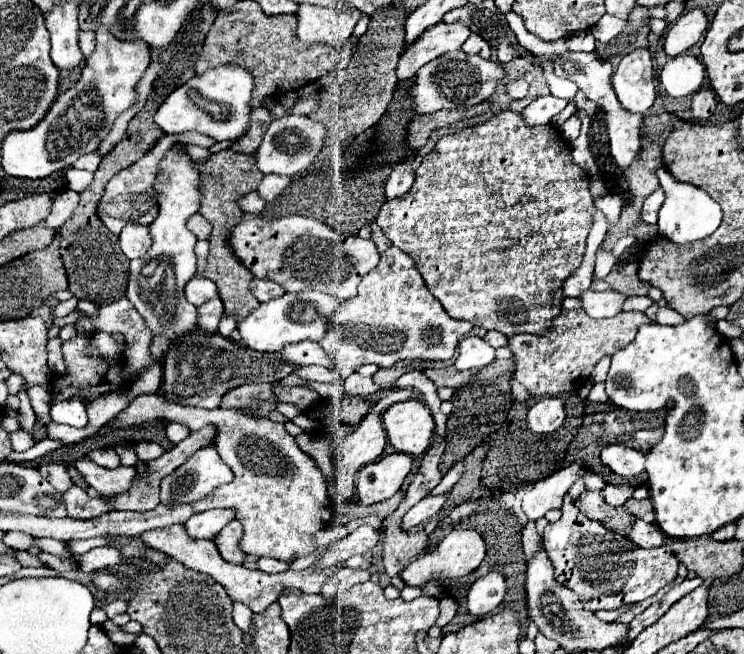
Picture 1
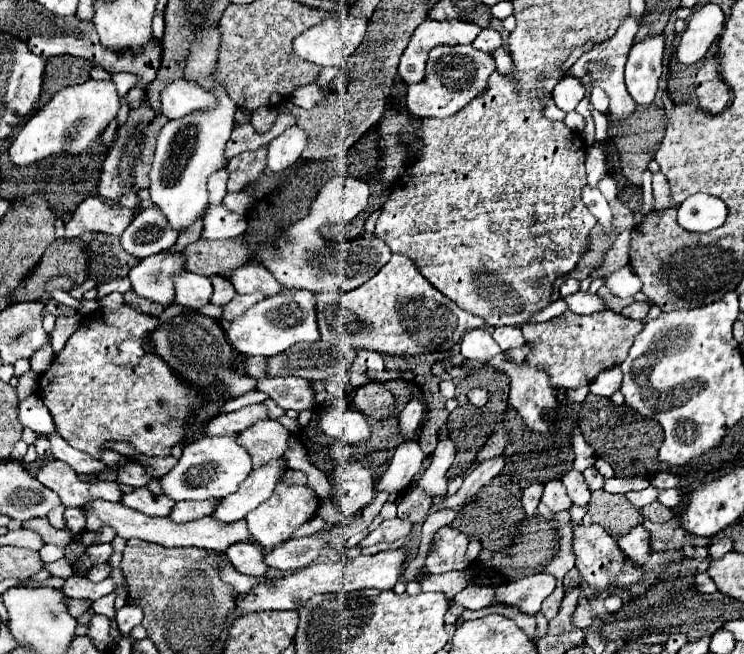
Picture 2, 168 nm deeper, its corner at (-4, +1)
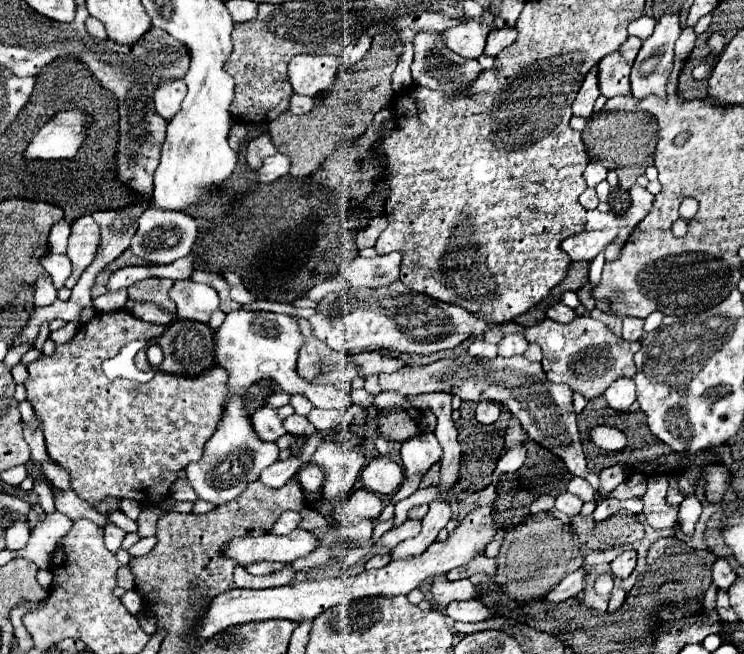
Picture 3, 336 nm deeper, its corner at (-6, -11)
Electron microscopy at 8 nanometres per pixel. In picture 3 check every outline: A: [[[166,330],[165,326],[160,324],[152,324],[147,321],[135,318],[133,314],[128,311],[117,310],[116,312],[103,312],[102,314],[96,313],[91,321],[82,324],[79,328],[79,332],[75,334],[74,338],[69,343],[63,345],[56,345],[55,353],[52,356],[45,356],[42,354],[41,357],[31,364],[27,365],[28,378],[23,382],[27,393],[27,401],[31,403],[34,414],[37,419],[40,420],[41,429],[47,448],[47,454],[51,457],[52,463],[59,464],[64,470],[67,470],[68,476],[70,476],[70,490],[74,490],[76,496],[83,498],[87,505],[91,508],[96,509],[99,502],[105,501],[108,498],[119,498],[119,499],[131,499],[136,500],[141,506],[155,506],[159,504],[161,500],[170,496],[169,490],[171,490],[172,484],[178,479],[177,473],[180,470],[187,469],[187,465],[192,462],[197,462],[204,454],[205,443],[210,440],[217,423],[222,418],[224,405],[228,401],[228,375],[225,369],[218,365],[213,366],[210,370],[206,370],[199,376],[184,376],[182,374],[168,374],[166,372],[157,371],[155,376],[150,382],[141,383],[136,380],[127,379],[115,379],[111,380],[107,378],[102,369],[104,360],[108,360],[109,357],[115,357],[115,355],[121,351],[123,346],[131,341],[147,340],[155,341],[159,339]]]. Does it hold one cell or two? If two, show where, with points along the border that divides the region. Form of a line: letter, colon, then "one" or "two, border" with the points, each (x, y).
A: one

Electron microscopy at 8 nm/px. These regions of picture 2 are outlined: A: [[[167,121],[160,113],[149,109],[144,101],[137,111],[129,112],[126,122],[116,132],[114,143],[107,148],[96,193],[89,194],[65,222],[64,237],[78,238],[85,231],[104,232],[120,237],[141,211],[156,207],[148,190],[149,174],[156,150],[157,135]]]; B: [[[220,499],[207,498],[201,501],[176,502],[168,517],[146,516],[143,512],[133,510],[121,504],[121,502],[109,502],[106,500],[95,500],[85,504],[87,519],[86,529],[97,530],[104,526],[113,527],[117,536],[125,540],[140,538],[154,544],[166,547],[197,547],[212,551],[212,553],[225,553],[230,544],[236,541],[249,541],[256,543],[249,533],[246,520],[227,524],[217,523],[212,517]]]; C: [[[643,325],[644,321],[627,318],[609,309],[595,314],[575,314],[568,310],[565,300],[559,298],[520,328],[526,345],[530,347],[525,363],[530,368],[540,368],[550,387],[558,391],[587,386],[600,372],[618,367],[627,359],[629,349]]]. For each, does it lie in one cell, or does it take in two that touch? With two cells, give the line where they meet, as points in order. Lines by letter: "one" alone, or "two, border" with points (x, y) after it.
A: two, border (147, 188), (142, 187), (135, 194), (135, 207), (123, 206), (95, 193)
B: two, border (211, 516), (204, 515), (197, 519), (182, 522), (177, 522), (167, 517)
C: two, border (567, 309), (559, 315), (543, 321), (531, 322)

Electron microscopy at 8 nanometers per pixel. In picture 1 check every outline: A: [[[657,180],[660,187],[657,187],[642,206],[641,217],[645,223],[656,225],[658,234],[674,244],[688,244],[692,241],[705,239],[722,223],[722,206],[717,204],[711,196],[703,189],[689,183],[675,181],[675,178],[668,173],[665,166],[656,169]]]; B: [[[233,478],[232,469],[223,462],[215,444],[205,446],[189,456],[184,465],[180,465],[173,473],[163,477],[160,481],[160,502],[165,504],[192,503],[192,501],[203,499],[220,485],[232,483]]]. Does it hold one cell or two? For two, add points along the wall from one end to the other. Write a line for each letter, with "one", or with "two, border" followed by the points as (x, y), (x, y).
A: two, border (661, 186), (663, 200), (658, 210), (656, 224)
B: one

